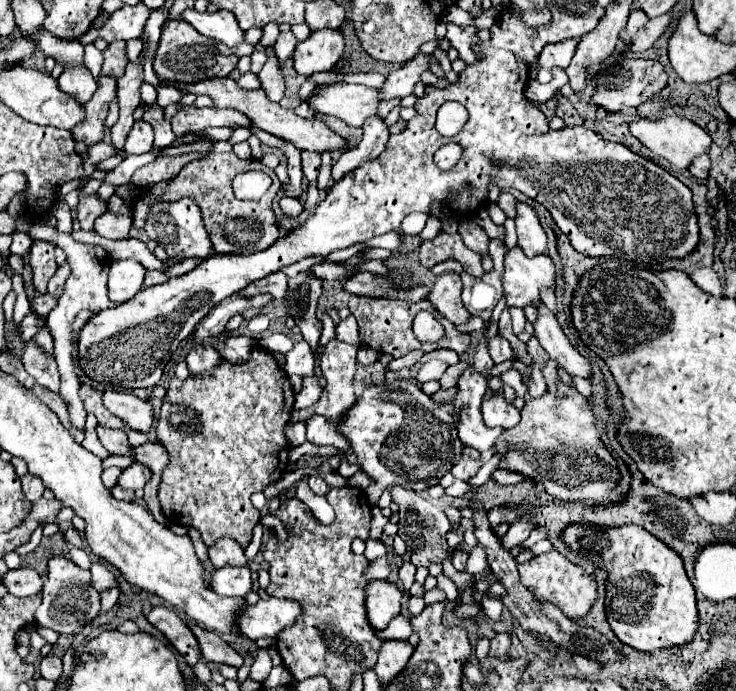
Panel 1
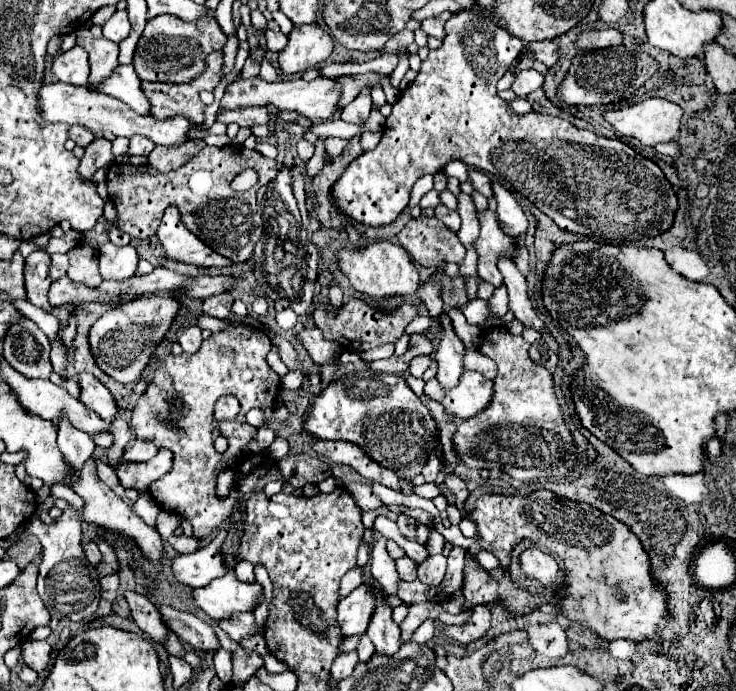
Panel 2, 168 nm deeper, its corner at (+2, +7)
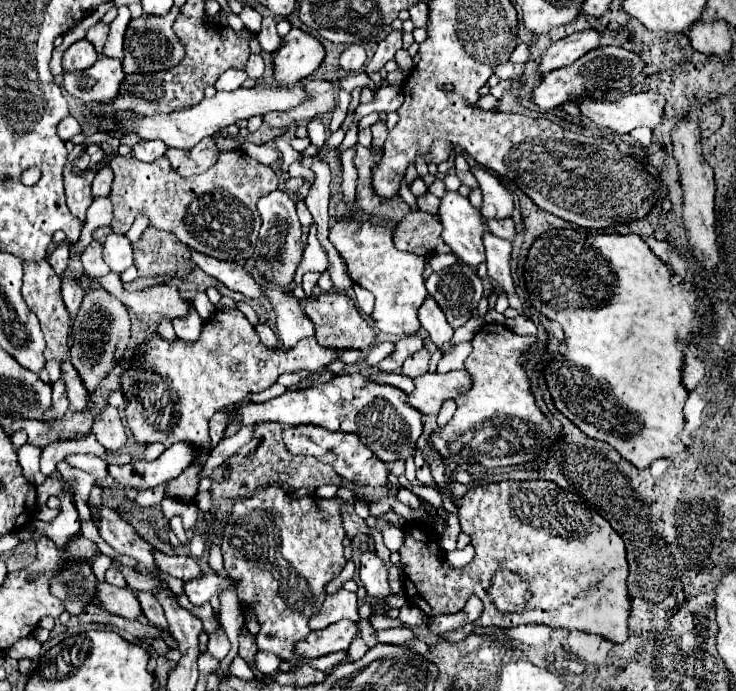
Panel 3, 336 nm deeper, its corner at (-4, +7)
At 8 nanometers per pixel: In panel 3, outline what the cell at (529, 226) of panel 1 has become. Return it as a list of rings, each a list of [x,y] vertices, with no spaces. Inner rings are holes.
[[[473,166],[473,174],[479,180],[481,190],[483,190],[483,206],[481,206],[483,216],[497,218],[497,220],[511,218],[513,210],[515,210],[513,196],[505,190],[505,186],[499,182],[499,178],[495,178],[495,174],[491,174],[483,166]]]

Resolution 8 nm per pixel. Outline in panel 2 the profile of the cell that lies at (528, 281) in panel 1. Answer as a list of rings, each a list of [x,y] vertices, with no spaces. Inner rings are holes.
[[[483,210],[477,212],[479,218],[479,238],[473,242],[477,254],[479,254],[479,276],[487,282],[491,282],[493,286],[501,286],[501,272],[497,272],[497,256],[499,254],[507,254],[509,258],[513,258],[513,250],[515,250],[515,242],[513,238],[509,240],[509,236],[505,236],[505,232],[501,232],[501,226],[497,224],[495,212],[493,210]]]

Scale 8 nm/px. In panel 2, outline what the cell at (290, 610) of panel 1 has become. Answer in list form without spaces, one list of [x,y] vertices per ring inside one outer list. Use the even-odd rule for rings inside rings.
[[[229,570],[225,576],[217,580],[211,580],[207,586],[193,590],[195,604],[213,620],[229,618],[235,610],[249,612],[259,594],[259,584],[239,582],[233,570]]]

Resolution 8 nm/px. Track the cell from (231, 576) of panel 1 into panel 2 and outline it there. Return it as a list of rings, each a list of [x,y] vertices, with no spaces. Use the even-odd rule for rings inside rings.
[[[221,530],[207,548],[173,558],[171,568],[175,580],[191,588],[201,588],[211,580],[215,580],[217,576],[223,576],[227,572],[223,556],[219,554],[223,540],[225,540],[225,530]]]

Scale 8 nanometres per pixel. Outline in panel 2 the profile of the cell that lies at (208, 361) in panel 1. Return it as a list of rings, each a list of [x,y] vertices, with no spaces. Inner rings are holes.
[[[197,326],[185,328],[185,330],[181,330],[181,334],[179,334],[179,344],[181,344],[183,352],[187,352],[187,354],[197,352],[199,346],[201,346],[201,342],[203,342],[203,338],[201,338],[201,328],[197,328]]]

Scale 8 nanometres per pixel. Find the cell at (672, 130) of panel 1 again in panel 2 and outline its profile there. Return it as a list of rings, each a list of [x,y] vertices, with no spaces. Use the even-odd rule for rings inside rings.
[[[647,98],[639,104],[603,112],[603,120],[609,122],[621,136],[637,138],[645,146],[669,142],[679,134],[683,110],[663,98]]]

